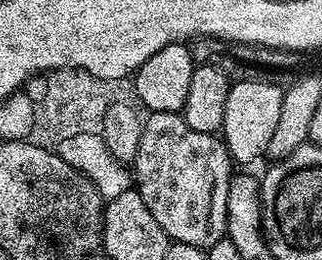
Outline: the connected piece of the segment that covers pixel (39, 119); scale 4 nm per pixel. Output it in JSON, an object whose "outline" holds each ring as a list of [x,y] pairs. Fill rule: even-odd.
{"outline":[[[82,69],[53,71],[47,77],[47,91],[44,100],[34,107],[33,141],[47,148],[57,148],[60,140],[87,133],[93,124],[101,123],[103,107],[98,107],[98,86],[100,80]],[[58,122],[62,122],[59,126]]]}

